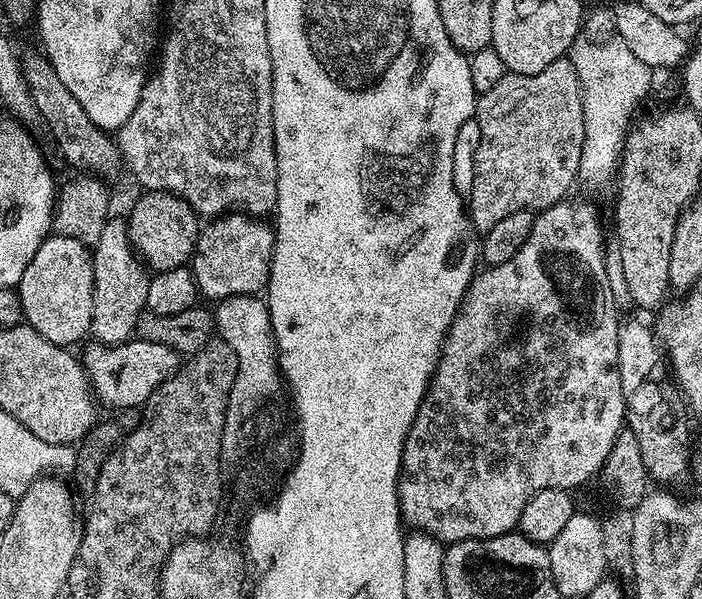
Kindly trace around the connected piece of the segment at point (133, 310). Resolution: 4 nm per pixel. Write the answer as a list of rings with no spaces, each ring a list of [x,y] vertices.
[[[109,219],[100,241],[92,252],[94,266],[94,310],[92,311],[91,339],[98,344],[125,344],[133,339],[142,313],[147,309],[146,290],[150,279],[146,265],[140,259],[128,236],[128,225],[123,219]]]

